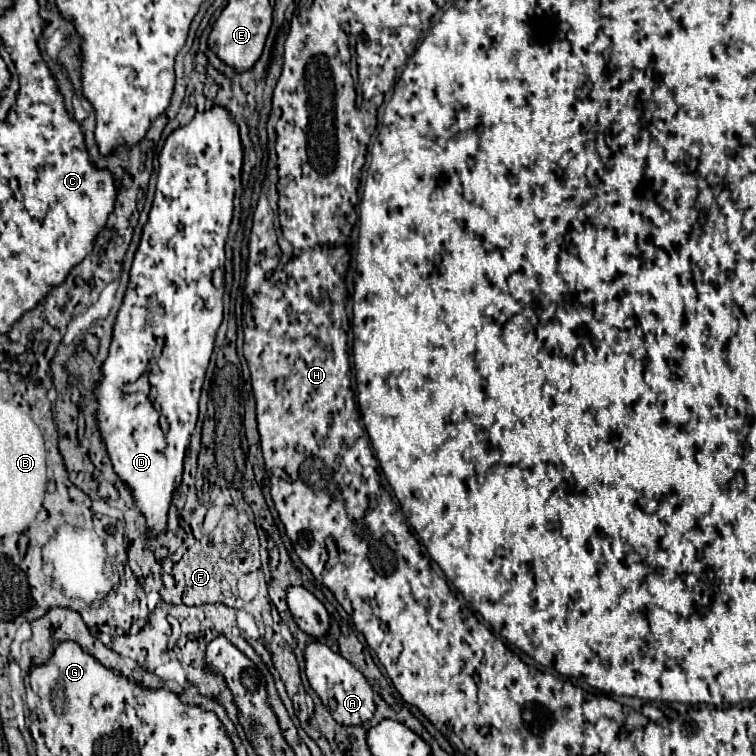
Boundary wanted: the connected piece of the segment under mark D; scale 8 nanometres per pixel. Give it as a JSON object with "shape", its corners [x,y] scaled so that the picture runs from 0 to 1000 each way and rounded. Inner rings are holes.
{"shape":[[[288,138],[278,146],[259,148],[251,164],[222,180],[209,212],[212,225],[206,262],[175,347],[164,399],[153,418],[146,468],[135,481],[138,500],[124,521],[132,534],[132,569],[151,622],[161,630],[161,635],[167,635],[167,640],[172,640],[183,675],[193,683],[201,709],[220,698],[220,677],[241,627],[241,608],[262,553],[262,526],[270,495],[278,479],[286,439],[294,429],[296,376],[286,378],[283,357],[296,352],[299,344],[296,325],[307,294],[315,233],[320,230],[323,217],[323,193],[310,153]],[[190,492],[196,492],[198,519],[164,521],[164,508],[180,505]]]}

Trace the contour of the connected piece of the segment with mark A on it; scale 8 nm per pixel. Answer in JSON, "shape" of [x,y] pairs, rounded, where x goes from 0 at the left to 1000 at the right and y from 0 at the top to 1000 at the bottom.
{"shape":[[[413,847],[405,854],[405,894],[415,915],[426,923],[426,931],[437,939],[444,955],[458,960],[471,960],[492,952],[497,931],[495,931],[495,915],[487,899],[450,865],[439,862],[429,849]]]}

